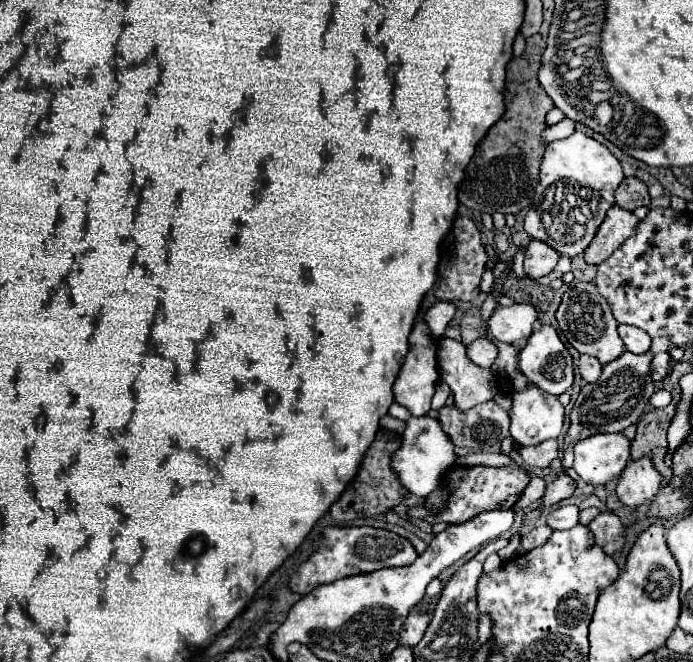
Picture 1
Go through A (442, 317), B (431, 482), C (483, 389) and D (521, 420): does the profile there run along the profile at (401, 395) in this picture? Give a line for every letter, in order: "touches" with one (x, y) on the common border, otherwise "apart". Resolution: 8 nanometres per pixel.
A: touches (429, 331)
B: touches (421, 415)
C: touches (437, 361)
D: apart

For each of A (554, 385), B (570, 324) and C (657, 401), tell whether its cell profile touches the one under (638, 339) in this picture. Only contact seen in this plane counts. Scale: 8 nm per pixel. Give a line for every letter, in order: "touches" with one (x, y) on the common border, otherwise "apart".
A: apart
B: touches (620, 337)
C: apart

